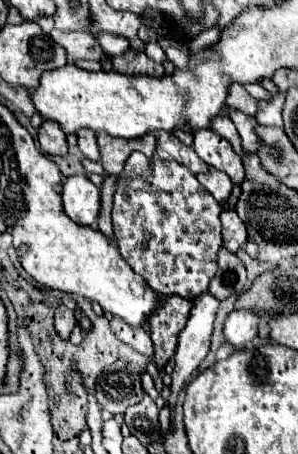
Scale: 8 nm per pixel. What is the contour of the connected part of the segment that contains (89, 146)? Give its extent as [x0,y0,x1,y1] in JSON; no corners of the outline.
[77,129,99,161]

